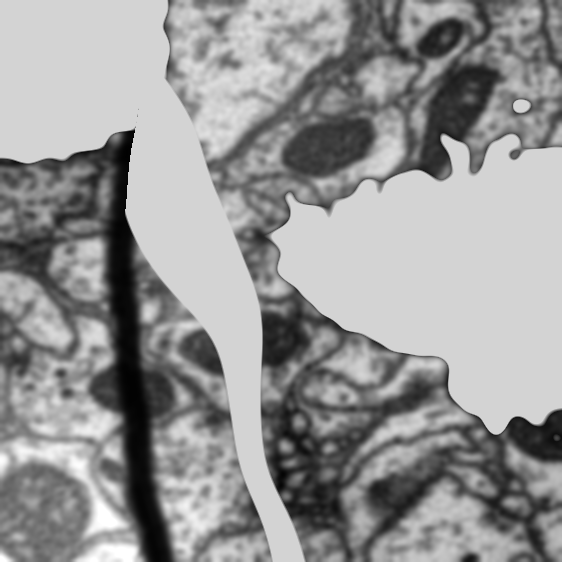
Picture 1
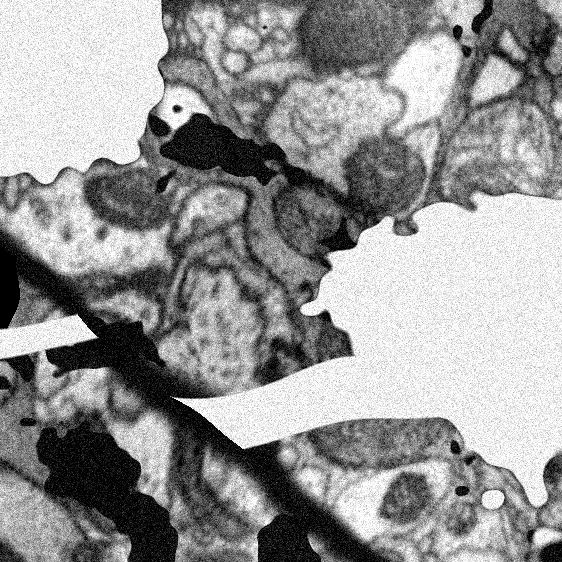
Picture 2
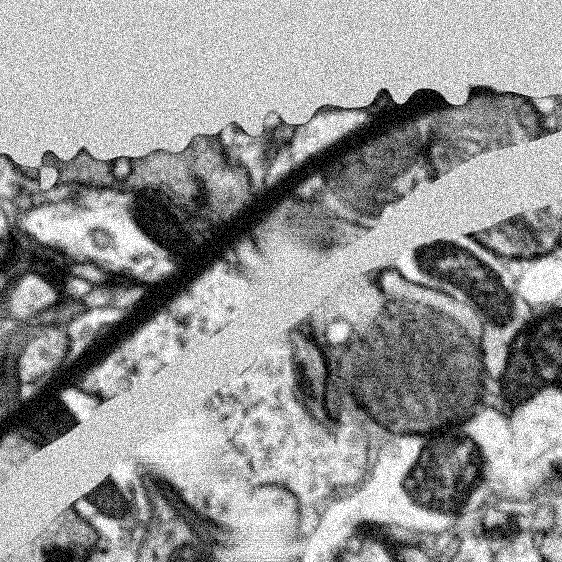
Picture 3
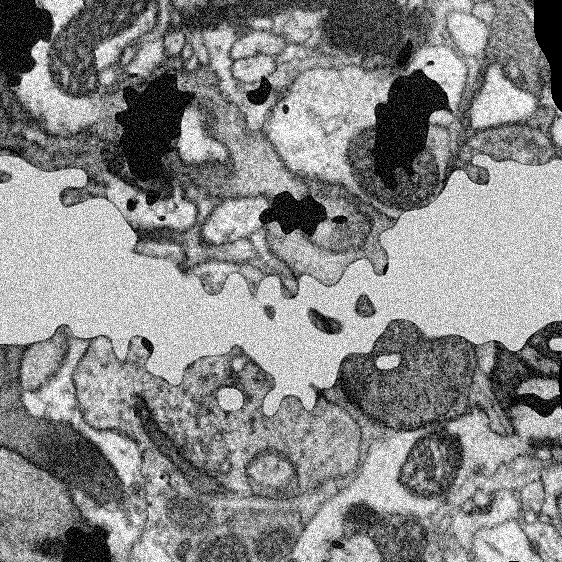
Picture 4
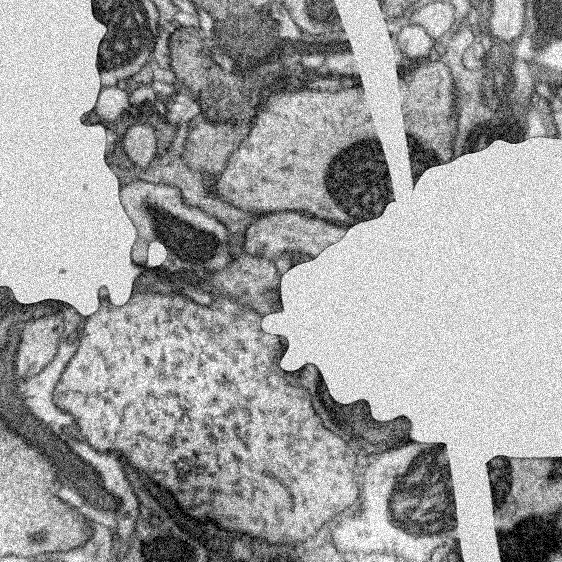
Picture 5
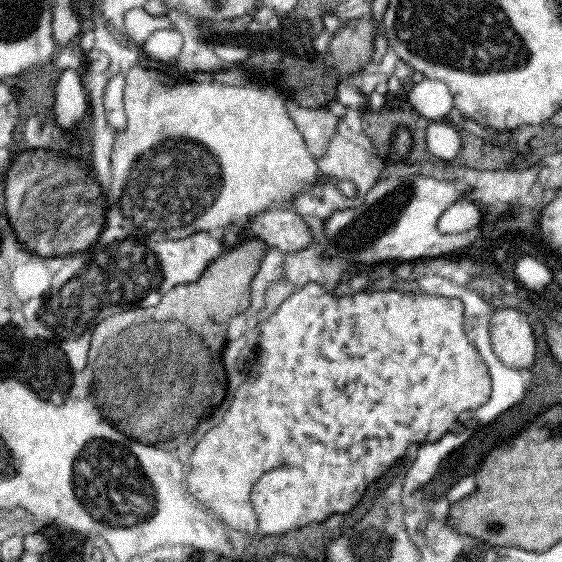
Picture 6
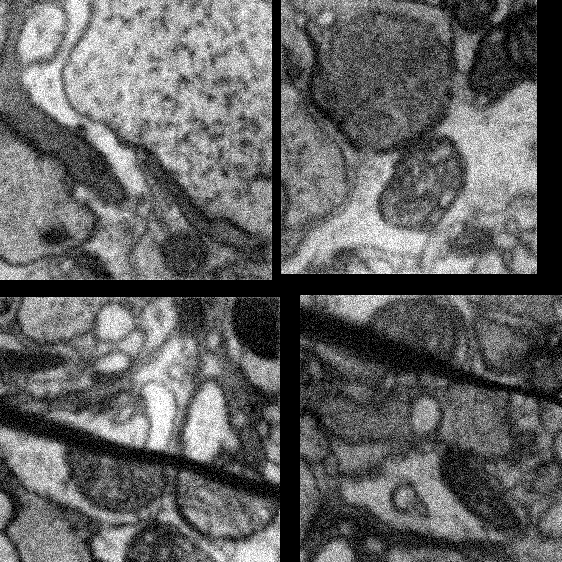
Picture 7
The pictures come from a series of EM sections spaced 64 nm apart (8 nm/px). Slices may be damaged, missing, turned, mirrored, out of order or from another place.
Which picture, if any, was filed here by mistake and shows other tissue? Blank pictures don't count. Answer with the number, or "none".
1

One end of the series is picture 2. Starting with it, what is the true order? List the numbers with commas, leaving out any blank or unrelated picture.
2, 4, 3, 7, 6, 5

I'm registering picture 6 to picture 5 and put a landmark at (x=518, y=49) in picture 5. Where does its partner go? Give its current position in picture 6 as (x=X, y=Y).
(x=54, y=52)

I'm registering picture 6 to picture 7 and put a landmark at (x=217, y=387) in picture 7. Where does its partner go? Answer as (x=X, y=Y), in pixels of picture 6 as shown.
(x=58, y=77)

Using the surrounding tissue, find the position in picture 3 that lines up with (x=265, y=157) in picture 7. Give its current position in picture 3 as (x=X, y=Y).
(x=265, y=465)

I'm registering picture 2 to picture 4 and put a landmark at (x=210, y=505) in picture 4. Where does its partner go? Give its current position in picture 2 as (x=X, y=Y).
(x=248, y=556)

